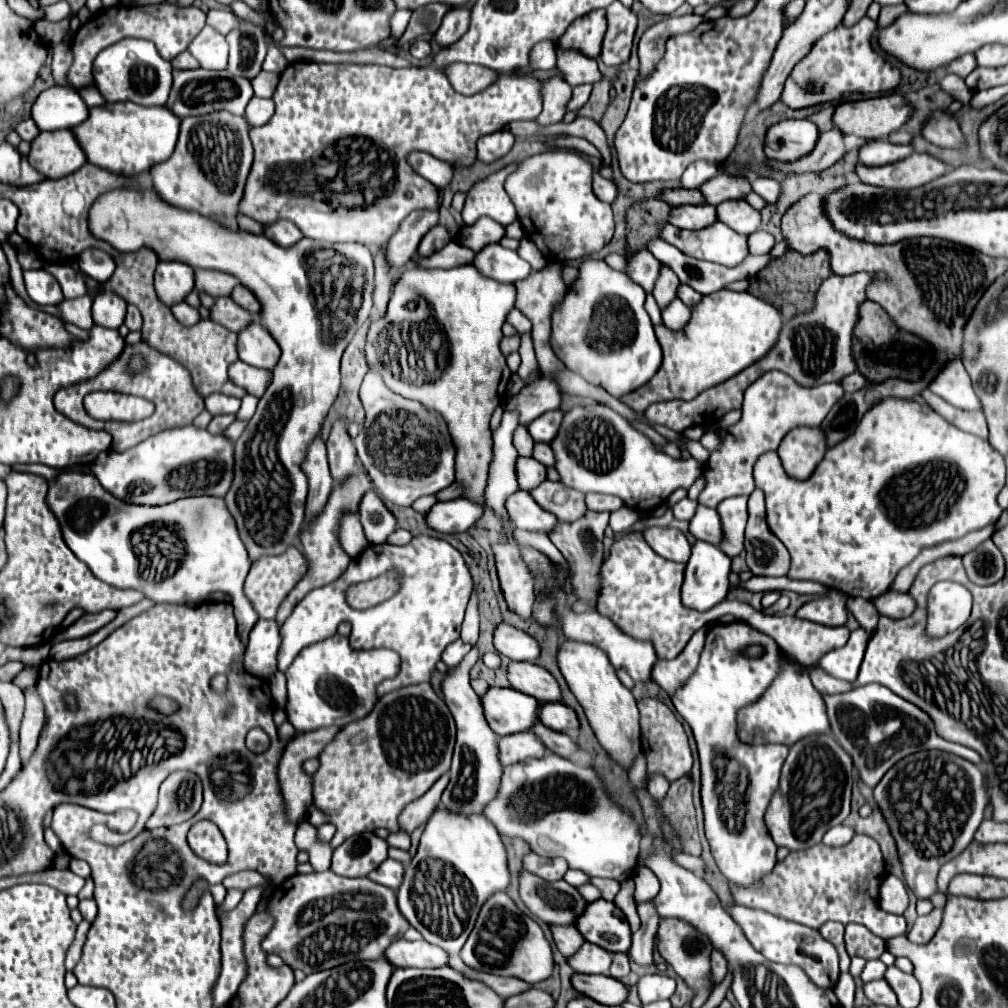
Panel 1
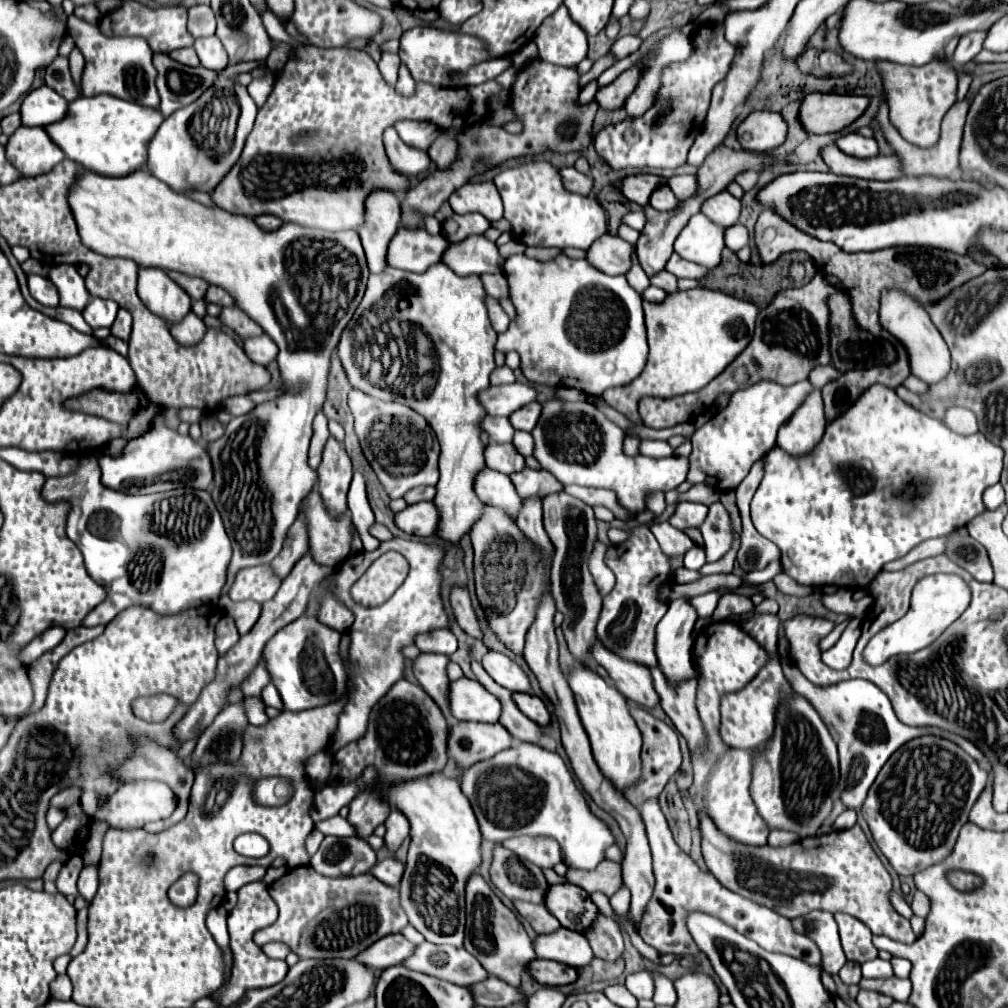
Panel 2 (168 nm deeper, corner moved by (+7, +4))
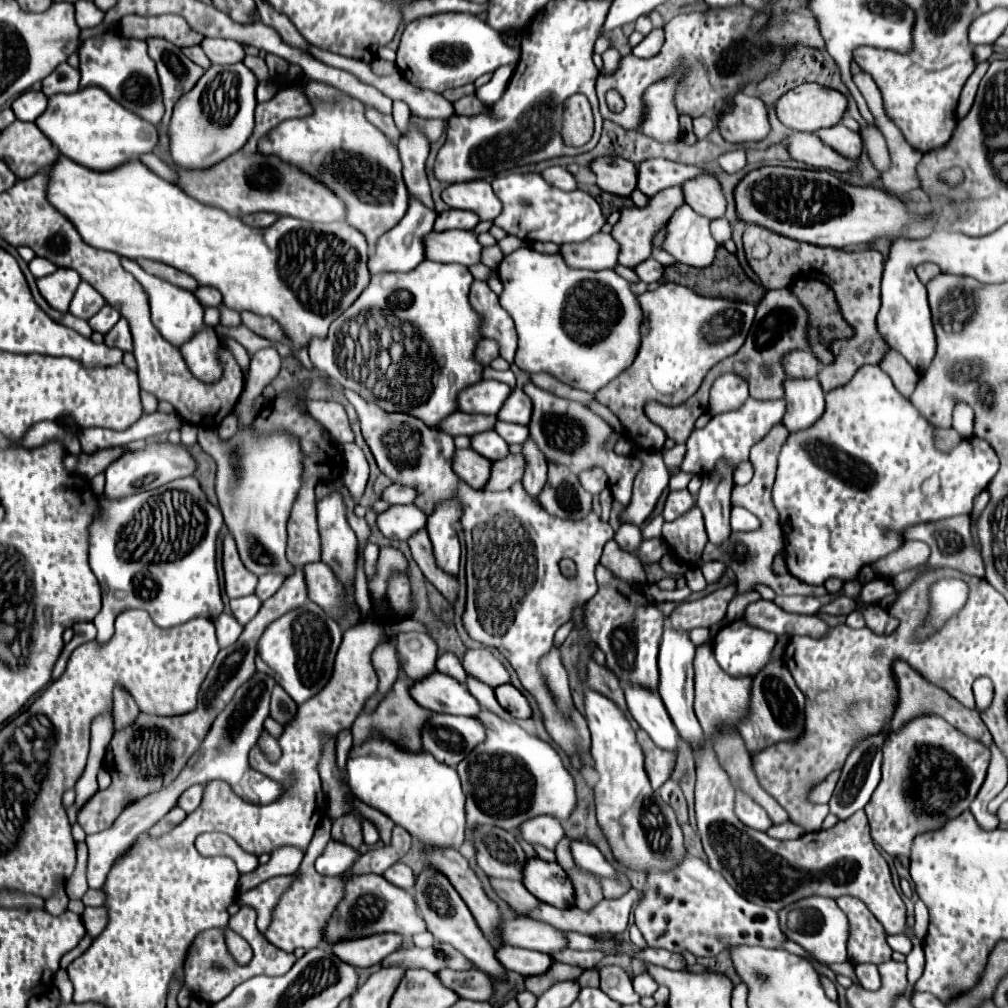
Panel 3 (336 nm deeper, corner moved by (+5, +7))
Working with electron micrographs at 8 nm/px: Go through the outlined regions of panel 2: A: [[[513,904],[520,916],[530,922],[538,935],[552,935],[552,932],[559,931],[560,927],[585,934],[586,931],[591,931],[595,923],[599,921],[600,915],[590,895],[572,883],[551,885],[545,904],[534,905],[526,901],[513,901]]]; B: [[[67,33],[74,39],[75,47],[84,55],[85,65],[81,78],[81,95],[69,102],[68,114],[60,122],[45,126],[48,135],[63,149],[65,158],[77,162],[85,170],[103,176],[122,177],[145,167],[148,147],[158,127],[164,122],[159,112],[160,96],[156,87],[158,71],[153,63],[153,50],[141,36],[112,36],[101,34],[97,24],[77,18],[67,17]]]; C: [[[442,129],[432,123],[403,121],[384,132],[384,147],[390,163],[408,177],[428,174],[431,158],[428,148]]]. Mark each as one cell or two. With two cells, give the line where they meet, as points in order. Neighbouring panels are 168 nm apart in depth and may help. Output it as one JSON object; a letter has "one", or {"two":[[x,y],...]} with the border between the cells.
{"A":{"two":[[545,904],[545,907],[561,926]]},"B":{"two":[[81,95],[92,96],[99,93],[109,93],[128,101],[158,109]]},"C":{"two":[[395,127],[397,134],[403,141],[426,151]]}}

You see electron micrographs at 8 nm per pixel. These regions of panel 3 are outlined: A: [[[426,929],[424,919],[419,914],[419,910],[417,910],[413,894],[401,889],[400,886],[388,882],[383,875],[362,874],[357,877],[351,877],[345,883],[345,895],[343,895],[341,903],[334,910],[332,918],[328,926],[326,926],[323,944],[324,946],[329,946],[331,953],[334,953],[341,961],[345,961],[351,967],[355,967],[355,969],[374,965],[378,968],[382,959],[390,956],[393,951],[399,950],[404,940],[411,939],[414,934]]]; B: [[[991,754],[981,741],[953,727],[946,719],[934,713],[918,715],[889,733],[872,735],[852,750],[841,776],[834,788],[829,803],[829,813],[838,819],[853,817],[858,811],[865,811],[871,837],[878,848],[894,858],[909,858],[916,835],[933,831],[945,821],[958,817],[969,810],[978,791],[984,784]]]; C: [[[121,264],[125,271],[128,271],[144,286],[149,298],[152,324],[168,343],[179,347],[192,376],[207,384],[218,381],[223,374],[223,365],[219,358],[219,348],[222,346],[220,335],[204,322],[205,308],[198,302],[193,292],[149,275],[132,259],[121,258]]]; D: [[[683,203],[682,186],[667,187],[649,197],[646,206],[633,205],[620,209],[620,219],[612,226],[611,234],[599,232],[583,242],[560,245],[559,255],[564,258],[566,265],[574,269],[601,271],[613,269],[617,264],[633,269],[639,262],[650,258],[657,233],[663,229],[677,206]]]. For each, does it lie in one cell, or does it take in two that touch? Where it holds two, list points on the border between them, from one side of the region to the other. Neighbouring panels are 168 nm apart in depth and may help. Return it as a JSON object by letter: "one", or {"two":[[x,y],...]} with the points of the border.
{"A":{"two":[[404,939],[396,932],[387,931],[356,938],[342,938],[328,945]]},"B":{"two":[[887,733],[881,747],[880,780],[863,809]]},"C":{"two":[[207,327],[201,329],[179,347]]},"D":{"two":[[611,234],[618,245],[618,263]]}}

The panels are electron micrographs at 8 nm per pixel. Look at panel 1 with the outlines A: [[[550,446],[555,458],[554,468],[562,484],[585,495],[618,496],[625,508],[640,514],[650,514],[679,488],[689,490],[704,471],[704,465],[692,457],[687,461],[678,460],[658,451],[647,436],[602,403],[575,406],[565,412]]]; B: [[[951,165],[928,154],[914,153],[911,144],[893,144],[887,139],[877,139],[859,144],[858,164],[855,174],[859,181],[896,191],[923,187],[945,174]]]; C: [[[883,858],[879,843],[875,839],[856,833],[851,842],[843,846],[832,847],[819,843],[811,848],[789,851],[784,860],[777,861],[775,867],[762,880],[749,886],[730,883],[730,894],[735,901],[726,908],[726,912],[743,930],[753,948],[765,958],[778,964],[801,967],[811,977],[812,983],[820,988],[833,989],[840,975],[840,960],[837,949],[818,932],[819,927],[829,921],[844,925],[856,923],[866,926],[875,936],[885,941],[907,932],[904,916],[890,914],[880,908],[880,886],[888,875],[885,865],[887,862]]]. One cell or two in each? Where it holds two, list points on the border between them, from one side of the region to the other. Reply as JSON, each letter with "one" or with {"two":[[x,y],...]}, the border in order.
{"A":"one","B":{"two":[[913,153],[901,159],[880,165],[858,163]]},"C":{"two":[[734,903],[763,909],[771,914],[779,915],[790,921],[817,929]]}}

